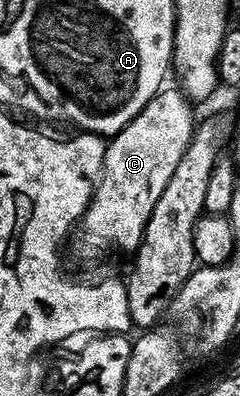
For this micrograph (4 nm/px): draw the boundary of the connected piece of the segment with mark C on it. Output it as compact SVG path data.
M181 89L159 90L157 96L148 100L142 109L120 133L113 135L106 142L106 155L102 165L102 175L94 194L90 197L88 208L78 220L78 225L72 234L72 243L78 249L82 258L90 262L98 262L105 254L119 250L127 256L133 255L142 243L144 228L148 224L148 216L152 216L152 208L156 208L156 200L160 200L160 192L168 188L168 180L172 180L172 172L176 172L176 164L180 164L180 156L188 148L196 129L196 117L191 99L187 98Z

